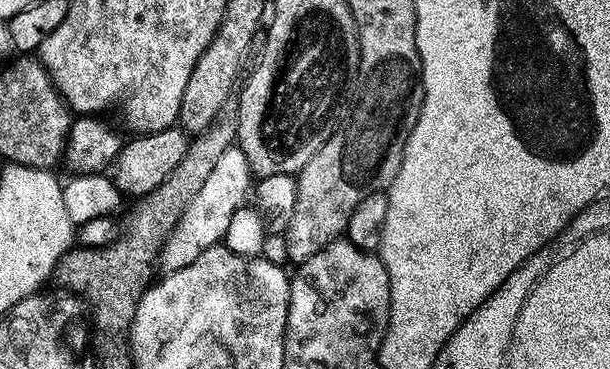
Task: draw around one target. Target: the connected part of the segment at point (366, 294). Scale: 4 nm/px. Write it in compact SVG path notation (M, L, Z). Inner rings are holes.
M338 239L296 266L295 272L289 282L285 349L315 349L315 345L321 345L321 329L387 331L391 279L376 252L360 249L348 239Z

